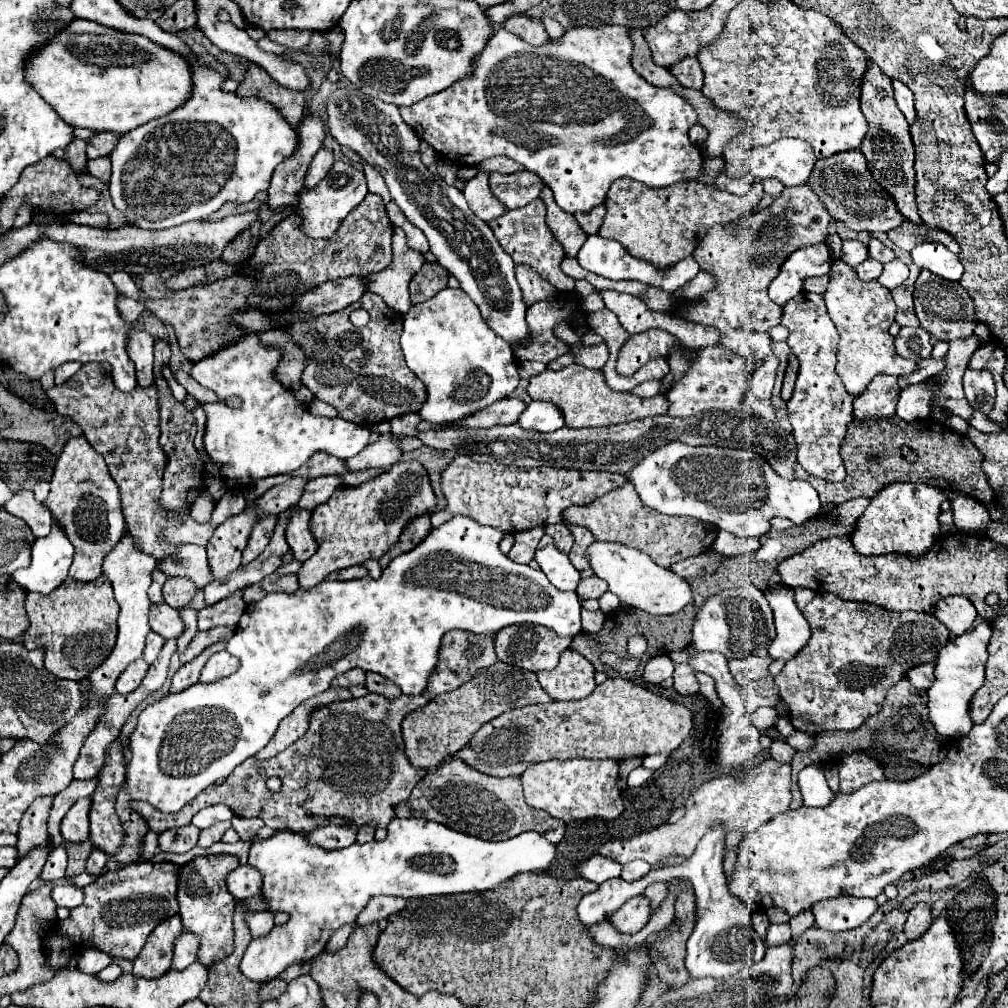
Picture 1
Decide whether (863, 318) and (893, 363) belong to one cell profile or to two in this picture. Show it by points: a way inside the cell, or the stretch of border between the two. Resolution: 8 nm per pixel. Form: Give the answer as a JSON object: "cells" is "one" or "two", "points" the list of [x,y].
{"cells":"one","points":[[871,358]]}

